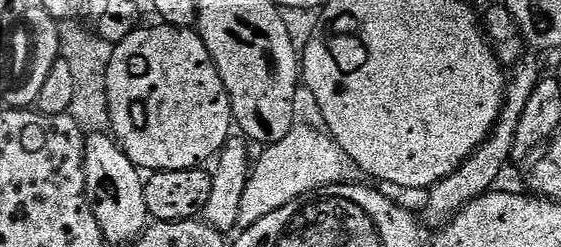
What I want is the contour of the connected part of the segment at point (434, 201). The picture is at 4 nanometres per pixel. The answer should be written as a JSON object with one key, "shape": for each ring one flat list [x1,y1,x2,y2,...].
{"shape":[[530,59,514,66,513,73,515,73,515,78,512,76,507,82,503,111,495,128,491,130,490,137,473,151,473,155,469,155,467,161,461,163,457,172,451,173,445,179,441,179,437,184,432,185,426,194,426,197,428,196,428,218,426,217,428,222,446,223,450,221,473,199,492,192,498,186,495,184,498,183,499,176,502,175,503,168,507,165,507,160,510,162,515,152,517,123,521,119,521,115,525,115,525,103,529,103,529,95,533,95,533,87,541,80,538,63,530,61]]}

